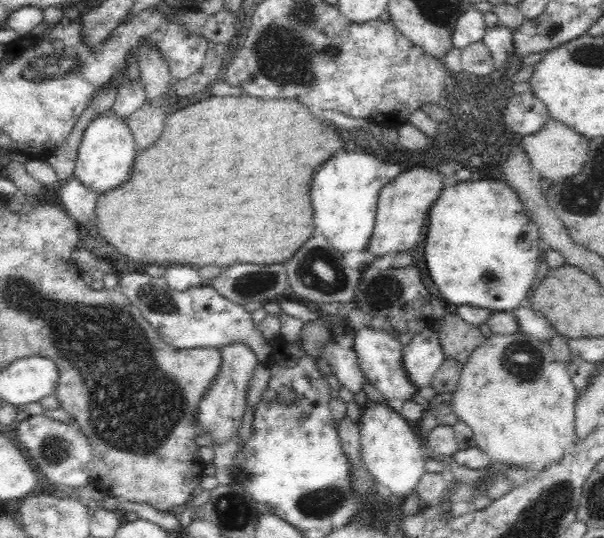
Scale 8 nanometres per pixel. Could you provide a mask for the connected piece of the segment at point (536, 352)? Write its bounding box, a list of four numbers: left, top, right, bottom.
[451,332,578,474]

